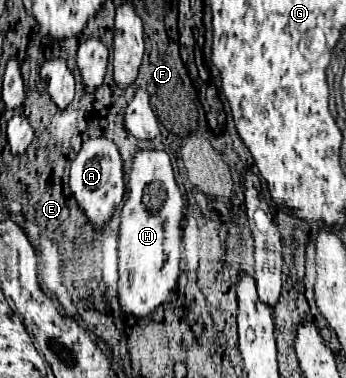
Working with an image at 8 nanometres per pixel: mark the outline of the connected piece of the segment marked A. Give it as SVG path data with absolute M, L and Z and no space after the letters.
M109 138L85 140L71 164L71 194L75 196L79 208L85 212L93 228L103 228L105 222L111 220L115 208L123 200L123 192L123 162L117 146Z

